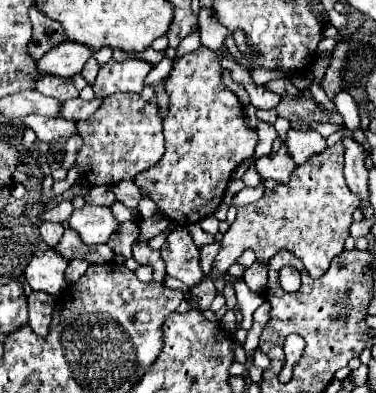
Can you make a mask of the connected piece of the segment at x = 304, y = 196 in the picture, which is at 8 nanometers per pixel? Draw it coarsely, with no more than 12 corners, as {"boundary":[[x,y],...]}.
{"boundary":[[341,141],[296,166],[288,184],[238,208],[212,280],[244,250],[282,248],[320,278],[344,250],[360,198]]}

